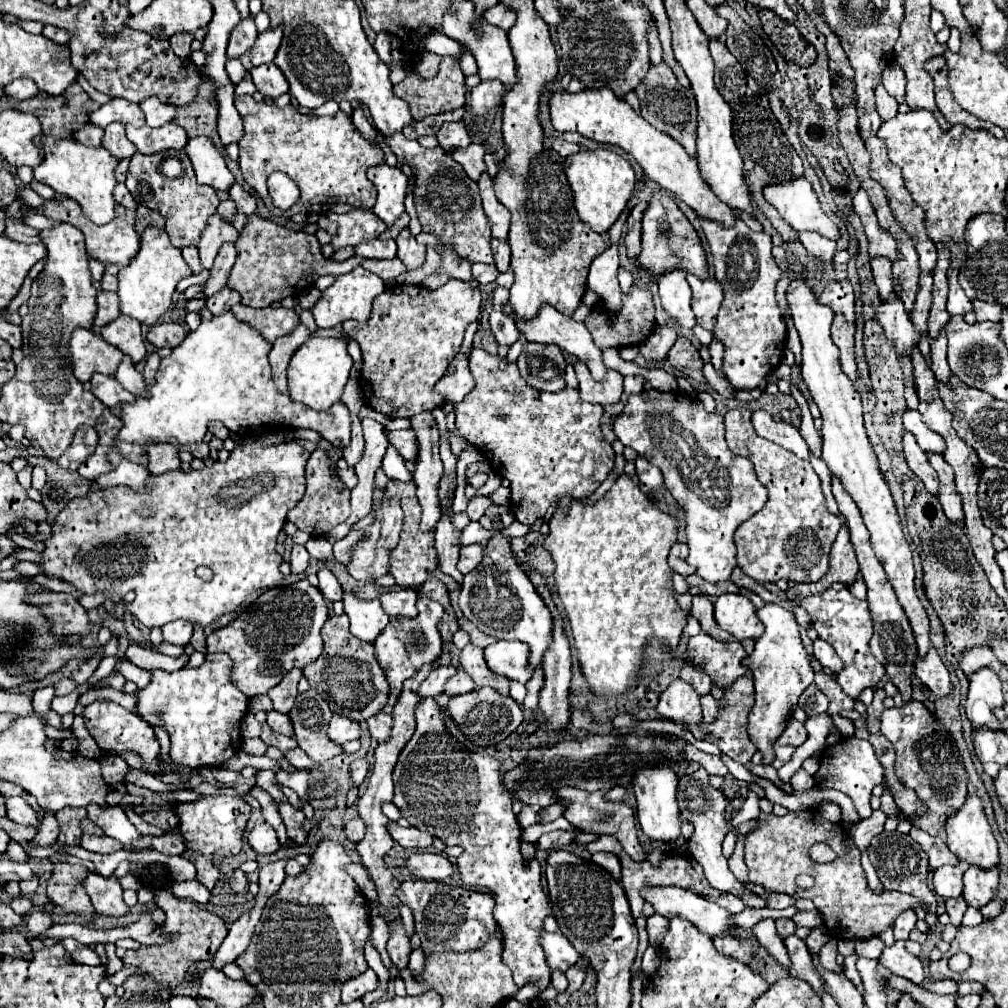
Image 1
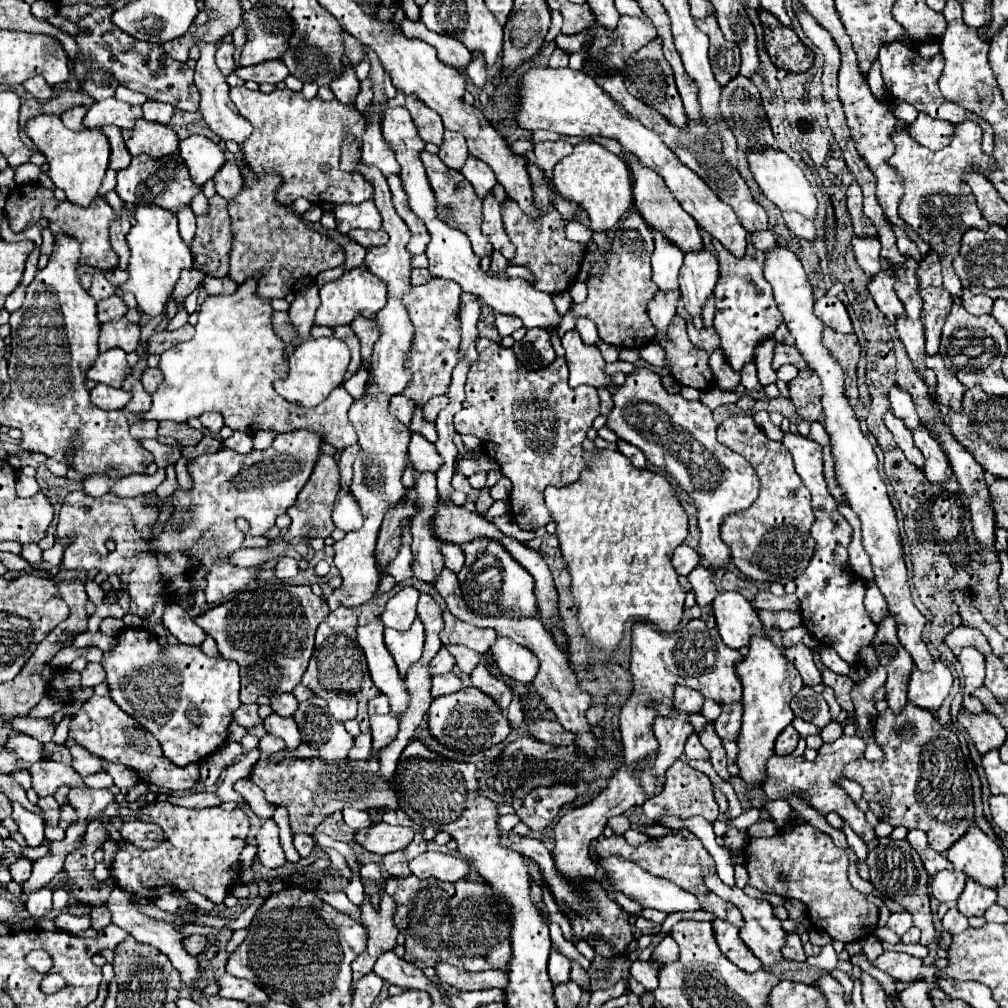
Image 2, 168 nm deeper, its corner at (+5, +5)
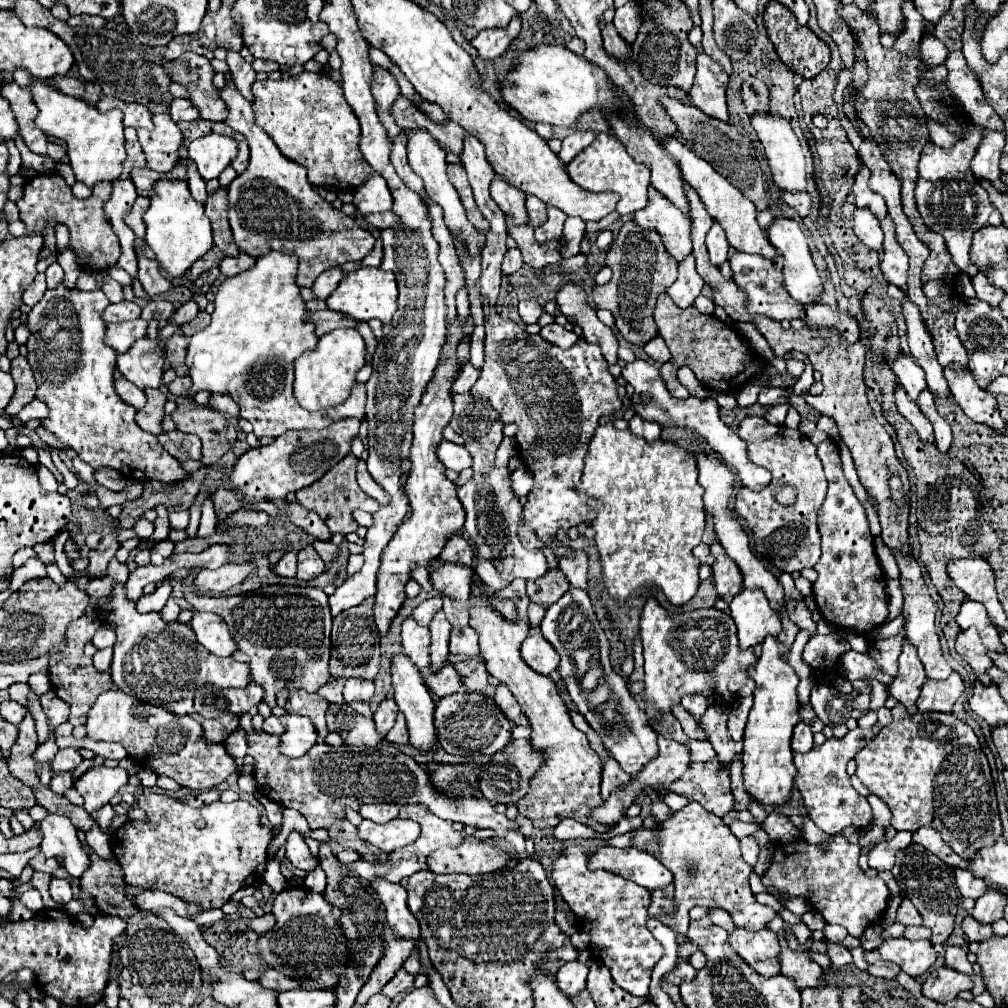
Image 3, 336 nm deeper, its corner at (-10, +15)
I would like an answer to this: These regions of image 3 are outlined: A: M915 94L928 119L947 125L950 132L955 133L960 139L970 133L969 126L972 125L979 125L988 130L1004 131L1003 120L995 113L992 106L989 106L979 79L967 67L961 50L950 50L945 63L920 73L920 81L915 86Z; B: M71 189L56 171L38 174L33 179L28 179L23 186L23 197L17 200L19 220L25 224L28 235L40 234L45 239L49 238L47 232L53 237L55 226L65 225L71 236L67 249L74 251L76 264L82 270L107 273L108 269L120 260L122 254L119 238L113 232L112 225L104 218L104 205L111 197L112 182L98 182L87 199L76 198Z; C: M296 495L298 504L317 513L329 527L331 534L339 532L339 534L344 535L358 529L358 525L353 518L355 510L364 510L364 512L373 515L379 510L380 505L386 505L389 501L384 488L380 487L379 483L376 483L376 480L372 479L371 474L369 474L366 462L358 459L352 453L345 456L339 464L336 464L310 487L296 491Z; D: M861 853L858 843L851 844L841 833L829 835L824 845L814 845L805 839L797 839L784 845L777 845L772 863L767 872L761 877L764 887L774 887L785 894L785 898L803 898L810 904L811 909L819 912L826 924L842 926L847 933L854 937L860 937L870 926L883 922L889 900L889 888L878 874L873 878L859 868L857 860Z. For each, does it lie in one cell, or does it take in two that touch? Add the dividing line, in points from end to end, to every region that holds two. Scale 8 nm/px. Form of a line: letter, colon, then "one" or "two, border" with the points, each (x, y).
A: two, border (944, 63), (947, 74), (943, 82), (972, 124)
B: one
C: two, border (359, 459), (355, 469), (355, 479), (358, 485), (379, 505)
D: one

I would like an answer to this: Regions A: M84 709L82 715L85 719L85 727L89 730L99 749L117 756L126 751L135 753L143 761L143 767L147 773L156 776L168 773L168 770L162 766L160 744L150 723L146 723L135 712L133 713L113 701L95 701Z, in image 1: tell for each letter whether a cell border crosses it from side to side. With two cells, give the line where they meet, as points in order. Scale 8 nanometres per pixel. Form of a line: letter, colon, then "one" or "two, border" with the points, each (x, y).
A: one

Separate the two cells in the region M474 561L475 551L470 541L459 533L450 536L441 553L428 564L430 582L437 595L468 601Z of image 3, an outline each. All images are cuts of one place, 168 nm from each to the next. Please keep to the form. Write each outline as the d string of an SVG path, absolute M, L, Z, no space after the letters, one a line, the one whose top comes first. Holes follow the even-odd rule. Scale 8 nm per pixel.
M458 533L446 540L445 546L443 546L436 559L442 561L442 563L473 567L475 551L471 549L470 541Z
M434 559L428 564L429 578L433 589L442 598L468 601L473 567L442 563Z

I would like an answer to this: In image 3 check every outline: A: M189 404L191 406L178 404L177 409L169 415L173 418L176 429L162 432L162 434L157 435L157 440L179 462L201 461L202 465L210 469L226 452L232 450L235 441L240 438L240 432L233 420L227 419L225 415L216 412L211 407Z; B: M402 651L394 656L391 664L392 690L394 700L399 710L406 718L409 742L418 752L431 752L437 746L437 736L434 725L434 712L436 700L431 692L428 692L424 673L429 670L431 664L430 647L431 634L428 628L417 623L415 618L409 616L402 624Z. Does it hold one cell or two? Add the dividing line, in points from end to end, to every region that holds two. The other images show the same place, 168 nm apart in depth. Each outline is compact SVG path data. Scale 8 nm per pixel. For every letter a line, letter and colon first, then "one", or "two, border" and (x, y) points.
A: two, border (175, 429), (194, 434), (200, 440), (200, 460)
B: two, border (402, 650), (412, 662), (423, 673)

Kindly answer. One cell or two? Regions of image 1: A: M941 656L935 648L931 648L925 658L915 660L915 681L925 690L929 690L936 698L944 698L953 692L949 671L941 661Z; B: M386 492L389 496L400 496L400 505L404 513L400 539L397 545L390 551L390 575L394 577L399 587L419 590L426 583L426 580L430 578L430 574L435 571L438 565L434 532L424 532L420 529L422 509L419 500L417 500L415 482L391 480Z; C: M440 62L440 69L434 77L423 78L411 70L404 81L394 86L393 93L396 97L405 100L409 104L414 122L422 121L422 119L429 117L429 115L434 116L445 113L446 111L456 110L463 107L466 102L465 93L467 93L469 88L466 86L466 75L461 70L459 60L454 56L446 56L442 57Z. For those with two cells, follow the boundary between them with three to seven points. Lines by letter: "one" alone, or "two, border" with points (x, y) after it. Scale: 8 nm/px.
A: one
B: one
C: one

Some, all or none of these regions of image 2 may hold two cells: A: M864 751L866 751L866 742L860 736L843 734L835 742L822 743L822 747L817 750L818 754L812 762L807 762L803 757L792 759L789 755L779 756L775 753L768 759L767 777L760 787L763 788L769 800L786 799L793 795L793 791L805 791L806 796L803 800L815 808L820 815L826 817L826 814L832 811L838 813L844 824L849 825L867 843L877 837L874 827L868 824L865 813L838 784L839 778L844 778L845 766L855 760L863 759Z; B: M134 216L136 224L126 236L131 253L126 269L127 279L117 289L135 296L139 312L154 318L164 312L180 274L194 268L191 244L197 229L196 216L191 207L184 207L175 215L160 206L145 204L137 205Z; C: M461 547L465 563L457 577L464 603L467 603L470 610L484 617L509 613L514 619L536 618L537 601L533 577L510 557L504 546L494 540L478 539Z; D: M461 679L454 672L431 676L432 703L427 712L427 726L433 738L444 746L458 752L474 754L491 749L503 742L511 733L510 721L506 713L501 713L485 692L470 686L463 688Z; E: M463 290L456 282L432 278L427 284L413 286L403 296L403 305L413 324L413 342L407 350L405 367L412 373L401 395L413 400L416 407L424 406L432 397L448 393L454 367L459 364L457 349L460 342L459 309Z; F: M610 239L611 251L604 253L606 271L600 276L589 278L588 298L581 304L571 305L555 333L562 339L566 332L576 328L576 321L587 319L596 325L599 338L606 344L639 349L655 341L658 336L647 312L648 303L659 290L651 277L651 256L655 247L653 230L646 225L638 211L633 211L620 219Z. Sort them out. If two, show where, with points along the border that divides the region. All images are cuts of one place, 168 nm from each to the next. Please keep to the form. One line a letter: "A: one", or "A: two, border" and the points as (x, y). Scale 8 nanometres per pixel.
A: one
B: two, border (177, 215), (179, 236), (190, 247)
C: one
D: two, border (462, 688), (447, 693), (433, 699)
E: one
F: one

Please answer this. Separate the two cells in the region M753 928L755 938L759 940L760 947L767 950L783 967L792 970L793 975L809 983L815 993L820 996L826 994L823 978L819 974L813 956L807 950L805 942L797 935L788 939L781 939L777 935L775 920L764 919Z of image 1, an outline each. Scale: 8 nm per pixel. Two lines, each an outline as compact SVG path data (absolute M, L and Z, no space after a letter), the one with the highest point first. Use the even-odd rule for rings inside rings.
M769 918L764 919L756 923L752 928L755 938L759 940L760 947L767 950L767 953L772 955L783 967L791 969L790 957L784 945L784 939L781 939L781 937L776 934L775 920Z
M792 935L784 940L784 945L790 957L793 975L809 983L817 995L824 996L826 991L823 978L815 966L813 956L807 950L805 942L799 939L797 935Z

